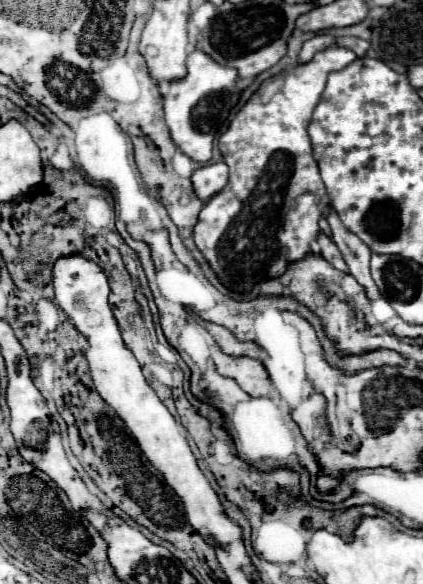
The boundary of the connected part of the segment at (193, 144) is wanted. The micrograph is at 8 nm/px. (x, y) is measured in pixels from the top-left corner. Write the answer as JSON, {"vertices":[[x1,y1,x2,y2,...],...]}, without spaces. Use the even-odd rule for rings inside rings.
{"vertices":[[194,49,188,55,186,67,188,67,186,77,170,81,164,93,166,125,176,147,182,153,186,153,190,159,198,163,206,163,212,159,212,143,220,129,220,123,224,123,230,111,236,107,232,99,238,75,236,71,232,71,232,67,220,67,220,63,208,59,208,55,204,55,204,51,200,49]]}

